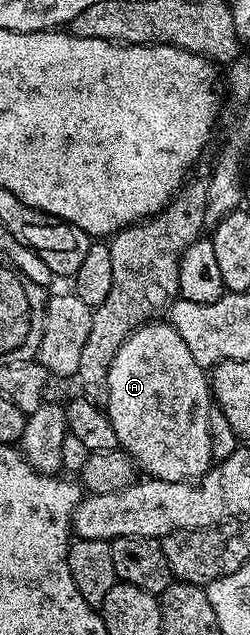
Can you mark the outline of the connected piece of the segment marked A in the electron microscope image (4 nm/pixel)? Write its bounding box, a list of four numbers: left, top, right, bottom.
[104,322,212,484]

